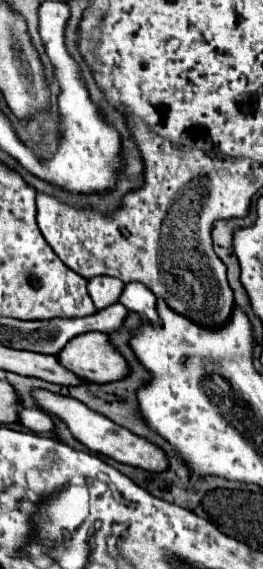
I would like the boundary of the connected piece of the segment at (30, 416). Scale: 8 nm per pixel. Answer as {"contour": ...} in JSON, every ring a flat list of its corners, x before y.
{"contour":[[21,409,19,415,21,415,21,425,31,429,33,433,53,433,55,431,53,419,39,409]]}

